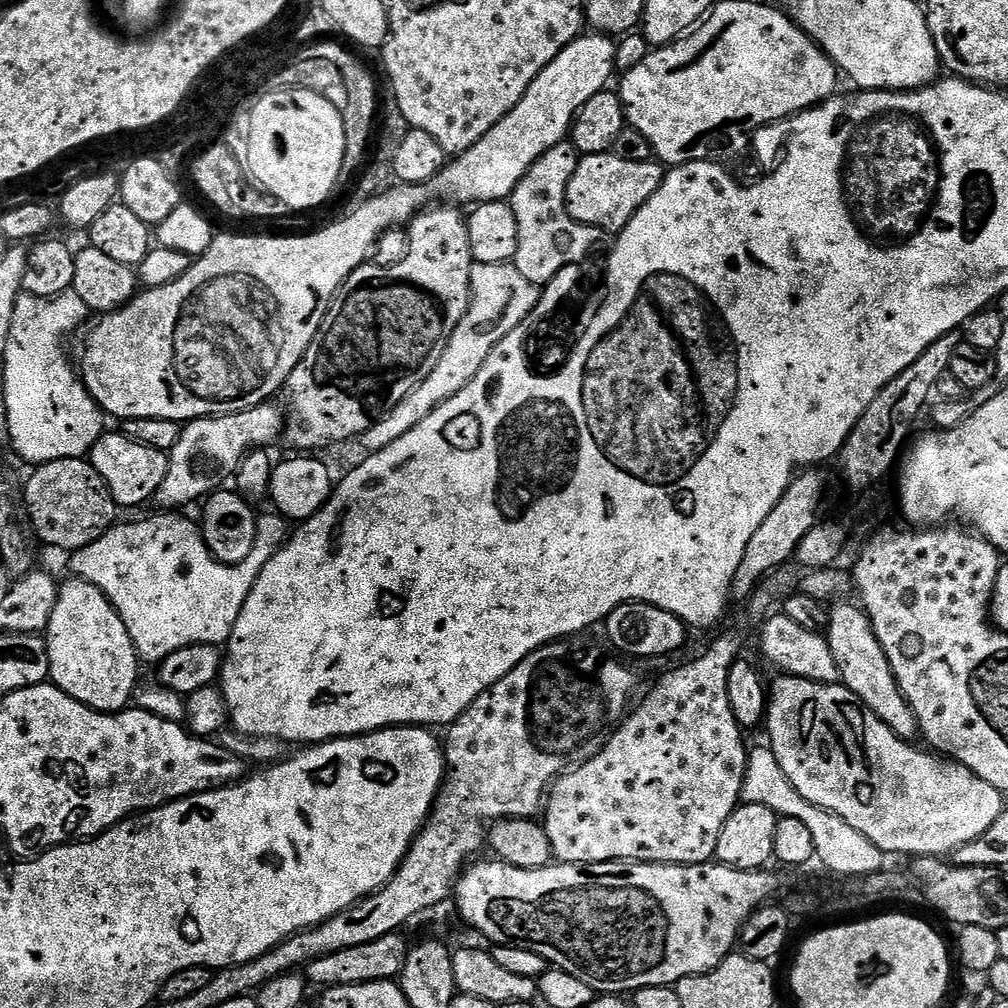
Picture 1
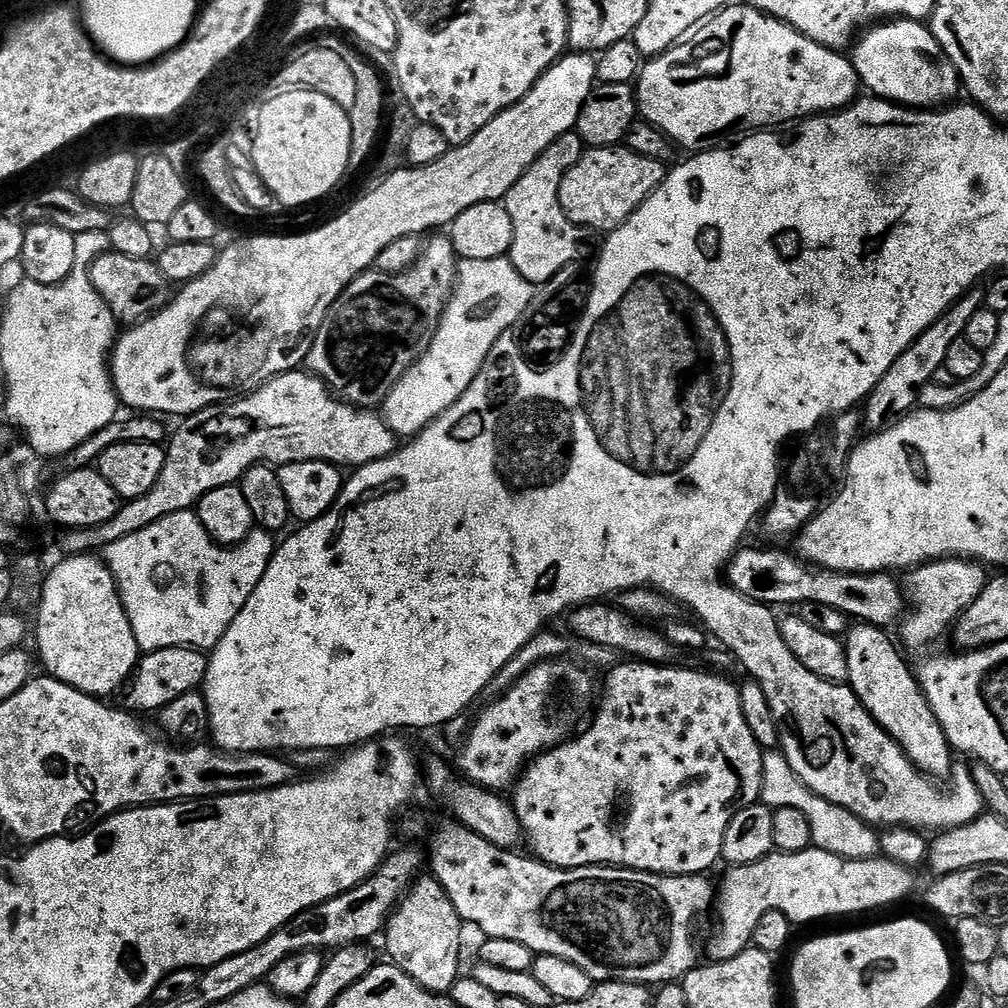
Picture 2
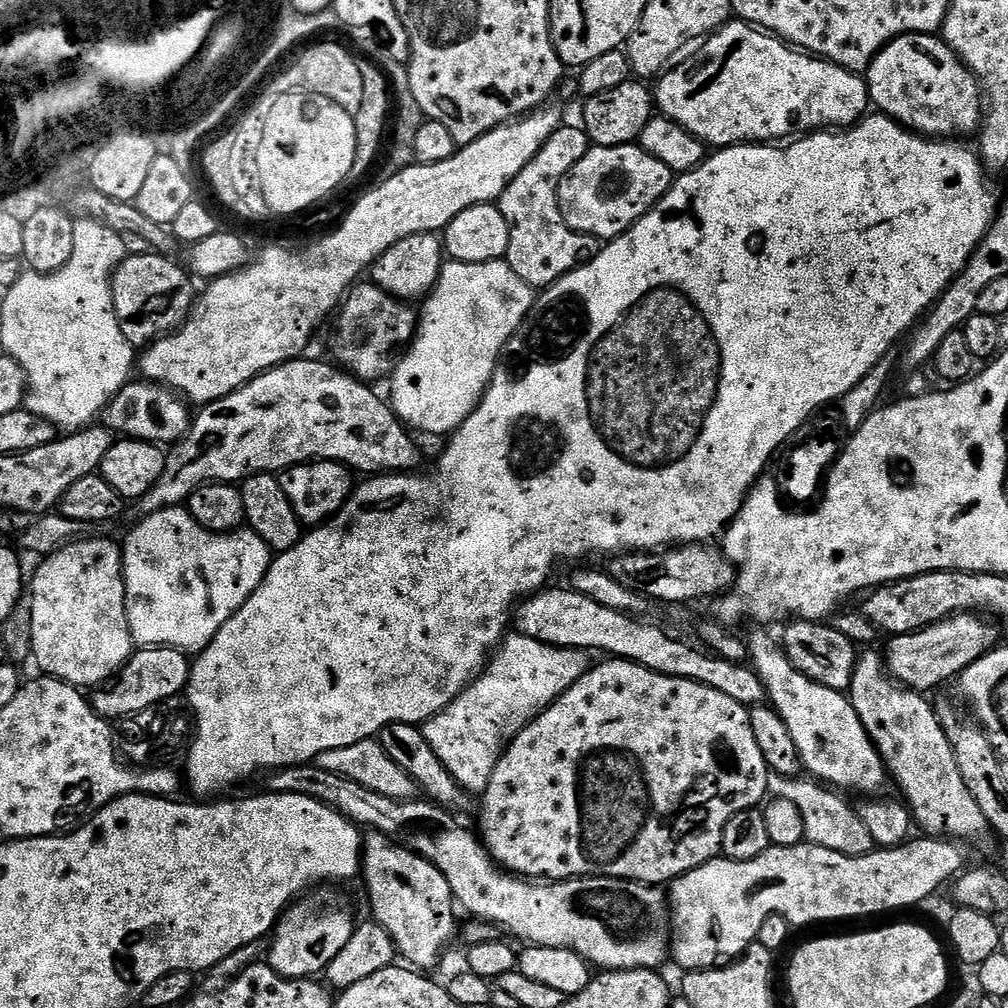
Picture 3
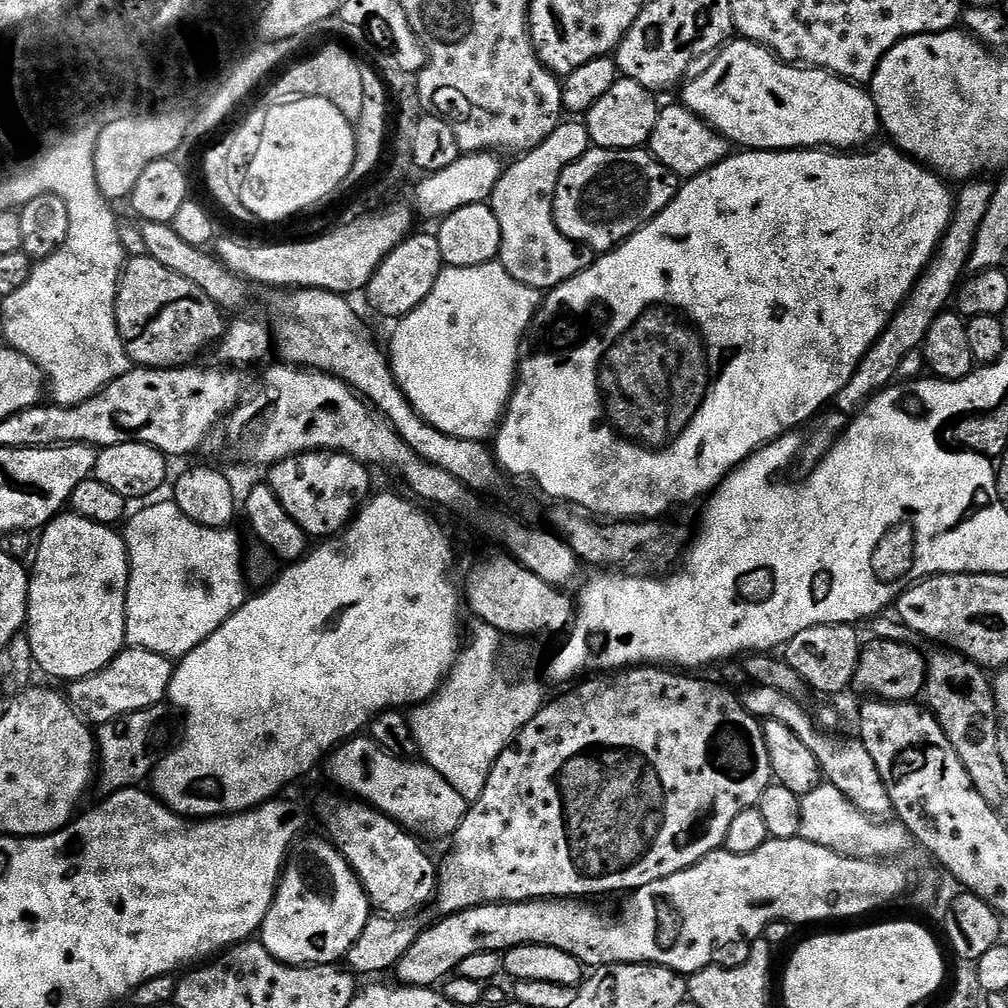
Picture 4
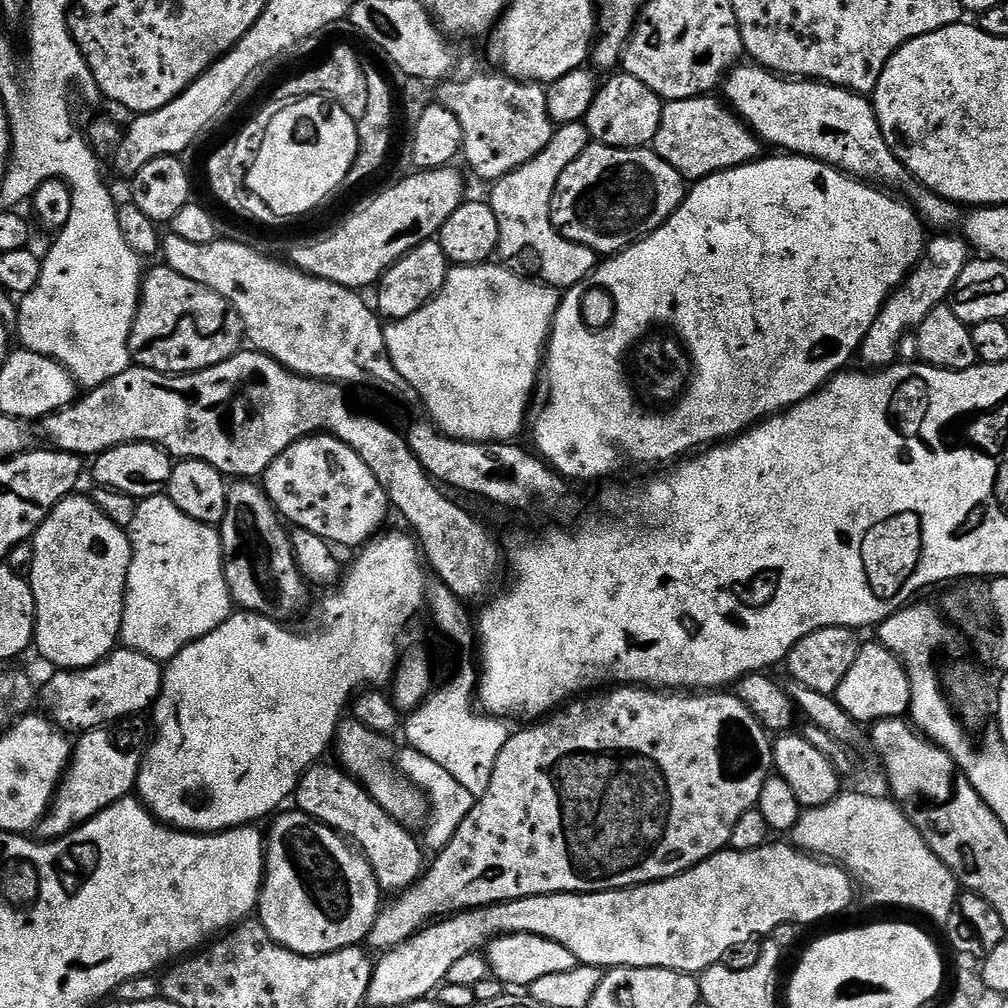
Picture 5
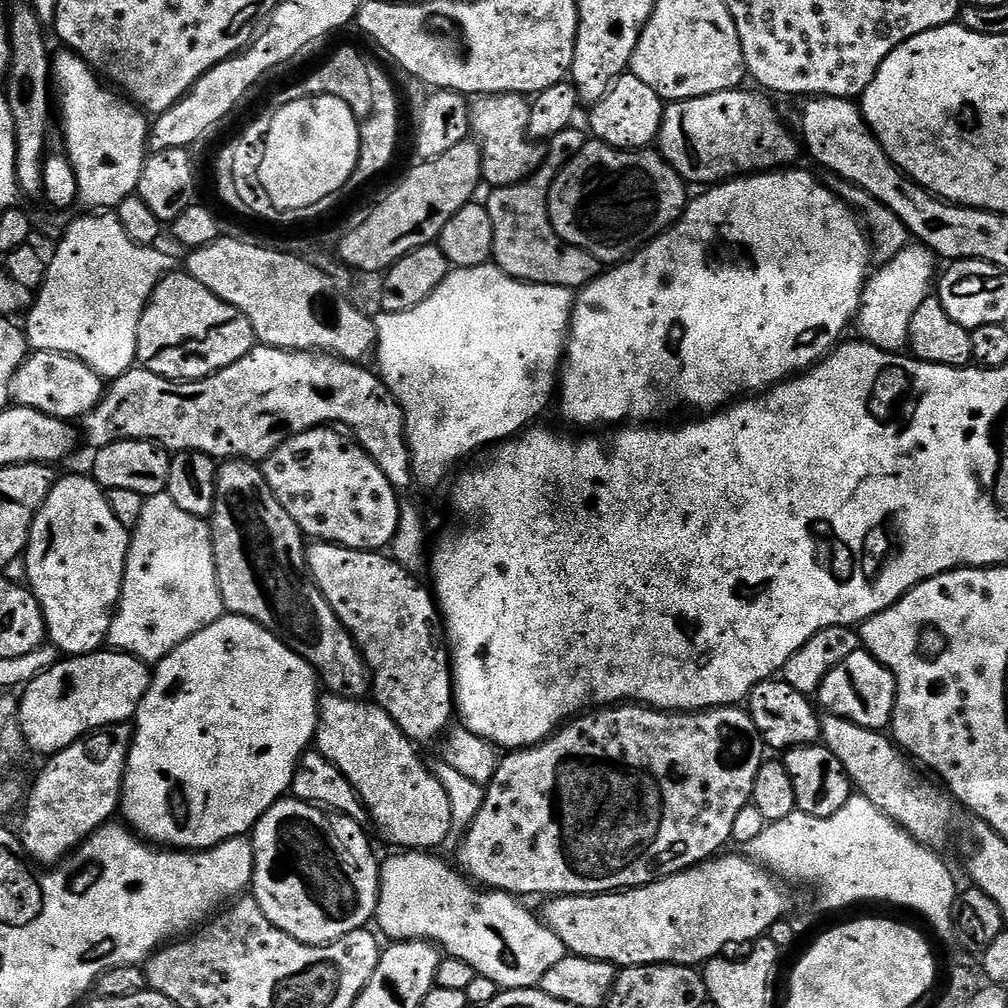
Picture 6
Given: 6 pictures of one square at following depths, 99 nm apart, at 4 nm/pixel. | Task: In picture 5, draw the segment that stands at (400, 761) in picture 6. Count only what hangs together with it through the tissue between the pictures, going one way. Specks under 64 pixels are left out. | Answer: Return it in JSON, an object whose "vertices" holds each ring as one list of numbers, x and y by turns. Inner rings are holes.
{"vertices":[[348,718,336,729,334,752,340,755,339,763,344,771,367,790,370,798,374,798,374,802,378,802,378,806,382,806,390,818,394,818,406,829,423,829,426,824,426,797,407,778,394,771,392,742,389,737,370,730,355,718]]}

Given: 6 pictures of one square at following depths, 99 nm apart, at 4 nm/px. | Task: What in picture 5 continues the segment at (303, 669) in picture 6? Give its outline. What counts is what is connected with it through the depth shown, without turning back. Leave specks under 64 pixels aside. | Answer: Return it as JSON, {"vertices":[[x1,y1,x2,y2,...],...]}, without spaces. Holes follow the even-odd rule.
{"vertices":[[404,531,405,533,387,532,369,540,355,553,356,561,349,568,347,565,338,586,333,587,329,591,333,592,321,602,320,633,317,636,299,636,298,633,291,632,288,626,279,620,272,620,268,616,259,616,256,612,236,610,226,622,222,622,222,626,218,626,210,634,194,641,193,644,186,645,174,659,167,661,164,668,164,684,160,688,154,705,154,713,156,712,154,739,144,753,144,761,140,764,140,776,136,779,135,786,135,791,144,807,156,817,159,823,166,824,170,828,178,828,181,832,207,834,224,832,228,828,252,826,260,822,256,820,262,819,263,816,271,817,281,807,279,804,287,796,289,799,295,793,296,784,300,781,301,774,317,763,323,757,320,755,327,748,329,751,333,747,336,729,345,719,346,709,353,703,354,693,357,690,372,690,377,686,387,685,391,681,402,655,402,648,396,645,396,639,403,634,404,627,415,618,416,611,420,607,423,609,426,604,426,561,415,535,409,534,407,531]]}

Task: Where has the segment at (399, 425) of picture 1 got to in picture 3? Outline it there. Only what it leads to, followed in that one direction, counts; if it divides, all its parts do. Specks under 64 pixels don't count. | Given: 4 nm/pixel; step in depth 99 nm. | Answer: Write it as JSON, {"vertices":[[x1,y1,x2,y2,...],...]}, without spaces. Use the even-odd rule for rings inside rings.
{"vertices":[[507,259,481,264,467,264,457,260,445,263,438,282,423,301,424,309,419,309,414,335,390,377,393,412,412,430,421,428,441,438,455,432,480,404,494,370,501,363,502,353,508,347,508,339,527,318,533,299,533,288,522,282,518,274,514,274]]}

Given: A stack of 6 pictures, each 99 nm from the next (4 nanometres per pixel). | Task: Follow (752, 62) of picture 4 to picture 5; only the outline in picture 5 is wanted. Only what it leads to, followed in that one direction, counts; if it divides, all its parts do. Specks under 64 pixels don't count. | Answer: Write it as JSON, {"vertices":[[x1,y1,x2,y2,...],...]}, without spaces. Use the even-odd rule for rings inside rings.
{"vertices":[[737,66,728,73,722,84,723,99,731,111,735,112,765,145,777,144,777,149,788,154,808,156,812,160,821,160,831,168,839,168,841,172,855,176,865,182,883,186,888,190,901,188,903,195,914,205,921,221,932,230,952,230,960,220,961,209,951,200,944,200,929,188,919,184,902,166,902,162,886,146,886,138,882,138,882,130,878,126,876,111,872,109,872,101,867,95,851,92,848,88,840,88,837,84,825,84,803,78,781,78,775,72,759,66]]}

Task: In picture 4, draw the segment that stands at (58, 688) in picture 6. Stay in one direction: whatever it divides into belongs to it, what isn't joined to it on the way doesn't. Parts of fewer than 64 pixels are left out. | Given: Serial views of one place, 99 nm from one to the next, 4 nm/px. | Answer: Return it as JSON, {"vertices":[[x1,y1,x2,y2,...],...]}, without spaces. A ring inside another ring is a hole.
{"vertices":[[125,647,102,670,67,685,68,703,89,725,99,726,127,712,146,712,155,704,165,703,172,681,174,664,162,654,154,654,145,648]]}

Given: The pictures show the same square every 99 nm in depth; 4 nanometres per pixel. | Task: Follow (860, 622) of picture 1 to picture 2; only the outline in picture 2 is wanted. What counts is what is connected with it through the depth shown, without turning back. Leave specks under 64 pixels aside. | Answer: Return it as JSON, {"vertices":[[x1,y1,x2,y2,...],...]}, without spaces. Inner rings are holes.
{"vertices":[[857,623,849,627,844,640,847,683,866,711,876,719,878,726,894,738,917,770,929,778,947,777,954,767,954,749,948,744,938,718,934,718,934,710,930,710,915,671,910,664,908,668,904,661,905,653,888,635,885,629,875,628,872,624]]}

